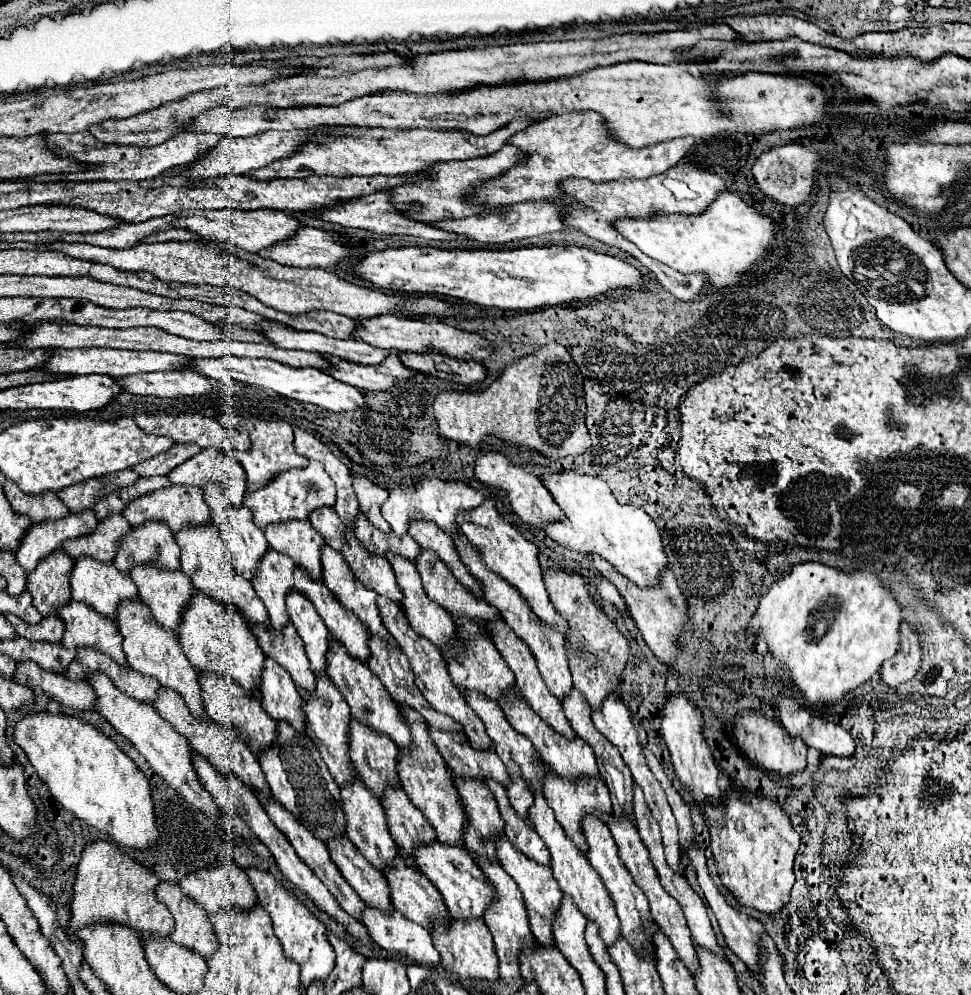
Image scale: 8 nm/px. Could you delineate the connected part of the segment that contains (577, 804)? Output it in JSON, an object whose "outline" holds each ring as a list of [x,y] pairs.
{"outline":[[[554,772],[546,778],[544,782],[544,788],[542,788],[542,794],[548,802],[548,806],[554,810],[556,814],[556,820],[560,822],[560,826],[564,828],[566,836],[582,850],[582,854],[586,854],[588,850],[588,844],[586,844],[586,836],[584,836],[584,830],[582,830],[582,822],[584,818],[590,814],[590,816],[596,816],[598,820],[608,820],[612,816],[612,802],[610,802],[610,792],[604,784],[602,778],[598,780],[582,780],[582,784],[570,784],[570,780],[562,780],[558,776],[554,776]]]}

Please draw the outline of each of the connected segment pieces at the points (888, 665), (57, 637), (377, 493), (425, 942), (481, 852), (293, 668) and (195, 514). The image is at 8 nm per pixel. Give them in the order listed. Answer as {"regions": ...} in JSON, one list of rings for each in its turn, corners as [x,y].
{"regions":[[[[906,622],[900,626],[900,632],[902,632],[902,636],[908,638],[910,650],[902,652],[882,664],[880,680],[888,686],[898,686],[906,680],[910,680],[920,668],[920,640],[918,640],[918,636],[914,634],[912,626]]],[[[6,616],[8,622],[14,626],[16,634],[26,638],[26,640],[36,640],[36,642],[50,642],[50,644],[60,644],[64,636],[64,622],[58,616],[48,616],[42,618],[40,624],[24,624],[16,616]]],[[[354,474],[354,490],[356,490],[358,502],[360,502],[360,510],[362,510],[362,514],[366,514],[368,522],[374,528],[390,534],[392,528],[390,528],[390,524],[386,524],[386,520],[380,514],[380,506],[388,498],[388,492],[384,488],[380,488],[380,486],[372,484],[364,476],[356,476],[356,474]]],[[[366,908],[362,922],[366,928],[370,928],[370,936],[374,936],[374,940],[378,940],[384,950],[400,954],[420,966],[440,964],[440,952],[432,942],[432,934],[420,924],[406,920],[400,912],[384,914]]],[[[456,780],[462,802],[466,804],[466,814],[470,816],[470,828],[466,828],[466,850],[488,860],[496,860],[496,844],[504,834],[504,820],[500,816],[494,794],[486,784],[478,784],[478,780]]],[[[250,624],[252,632],[258,638],[258,646],[262,652],[272,658],[276,664],[280,664],[294,680],[300,692],[314,692],[316,688],[316,676],[310,670],[304,644],[298,640],[298,634],[294,632],[294,626],[288,624],[286,632],[266,632],[264,628],[254,628]]],[[[170,486],[170,488],[164,488],[162,492],[142,496],[142,500],[134,500],[134,504],[130,504],[130,508],[126,508],[124,516],[134,528],[138,528],[150,520],[162,520],[174,532],[180,532],[186,526],[210,524],[210,512],[202,498],[202,490],[200,488],[182,488],[182,486]]]]}

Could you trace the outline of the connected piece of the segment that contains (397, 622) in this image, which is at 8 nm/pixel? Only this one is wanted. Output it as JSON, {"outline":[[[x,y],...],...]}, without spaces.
{"outline":[[[378,596],[378,608],[380,608],[380,614],[382,614],[384,626],[386,626],[388,632],[396,638],[400,650],[408,656],[410,668],[412,668],[412,672],[414,672],[414,676],[416,676],[416,686],[422,690],[424,698],[426,698],[438,712],[448,714],[448,716],[452,716],[454,720],[460,720],[460,724],[464,726],[466,736],[468,736],[468,740],[470,740],[470,744],[472,744],[474,750],[478,750],[478,752],[490,752],[490,750],[494,750],[494,742],[492,742],[492,738],[486,734],[486,728],[484,728],[482,720],[480,720],[480,718],[474,714],[474,710],[466,704],[464,694],[462,694],[460,688],[452,682],[450,672],[448,672],[448,666],[446,666],[446,660],[442,658],[442,652],[440,652],[434,644],[426,642],[426,638],[418,636],[418,634],[410,628],[408,620],[406,620],[406,616],[404,616],[404,612],[402,612],[402,608],[398,608],[392,600],[386,600],[384,596]]]}

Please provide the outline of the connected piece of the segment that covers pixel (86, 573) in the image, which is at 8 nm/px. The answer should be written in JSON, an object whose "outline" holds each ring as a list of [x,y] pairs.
{"outline":[[[90,558],[76,560],[76,566],[70,576],[70,588],[72,588],[74,600],[90,604],[98,614],[112,618],[114,622],[118,620],[120,602],[138,598],[136,586],[130,576],[122,576],[122,572],[118,572],[118,568],[114,568],[114,564],[110,564],[110,562],[98,562],[98,560],[90,560]]]}

